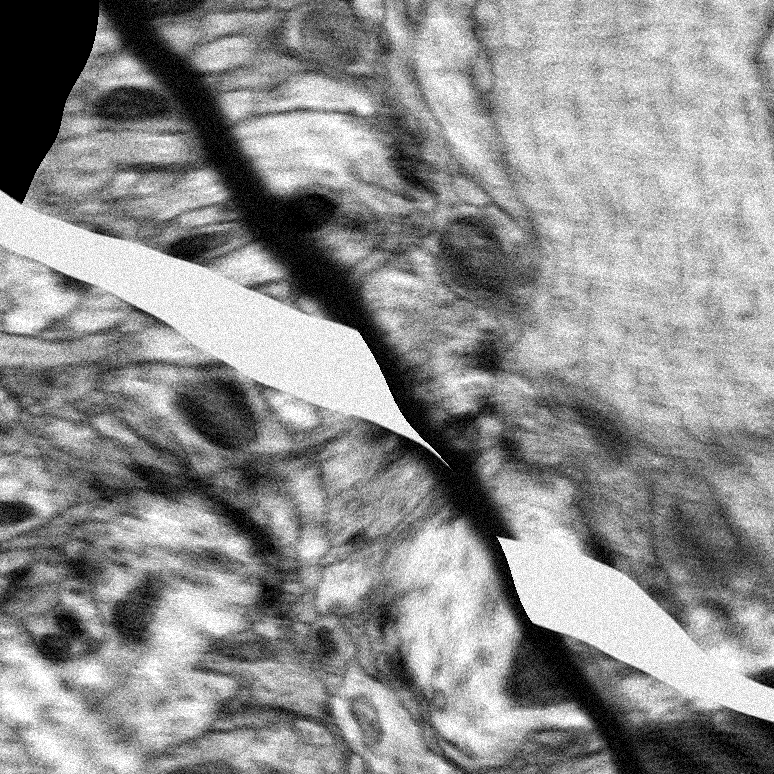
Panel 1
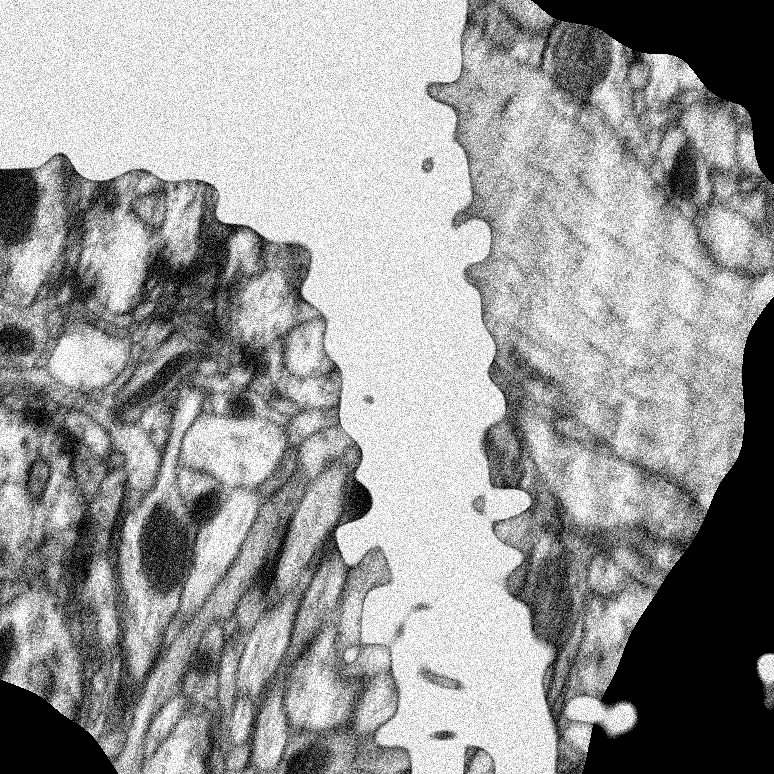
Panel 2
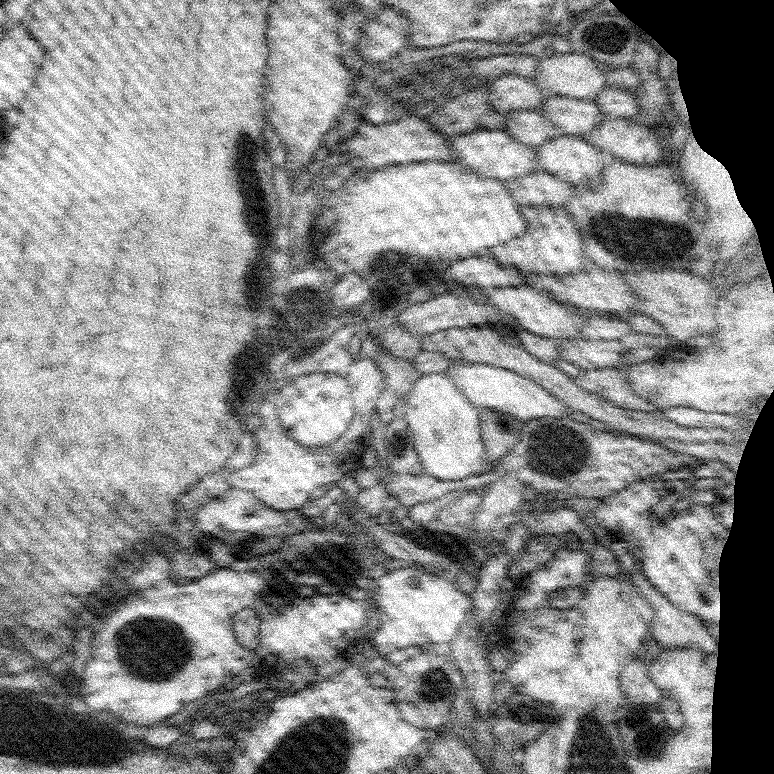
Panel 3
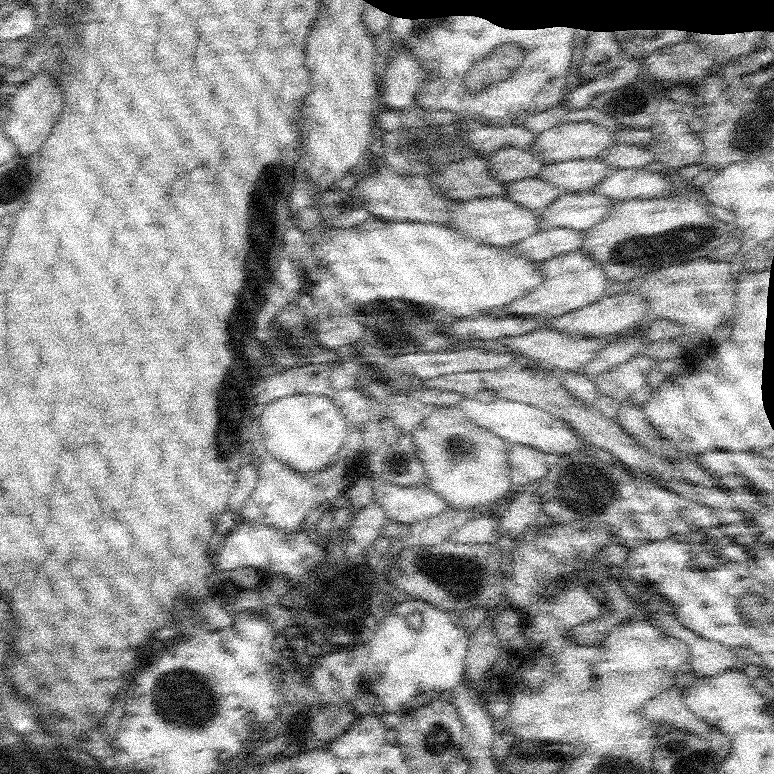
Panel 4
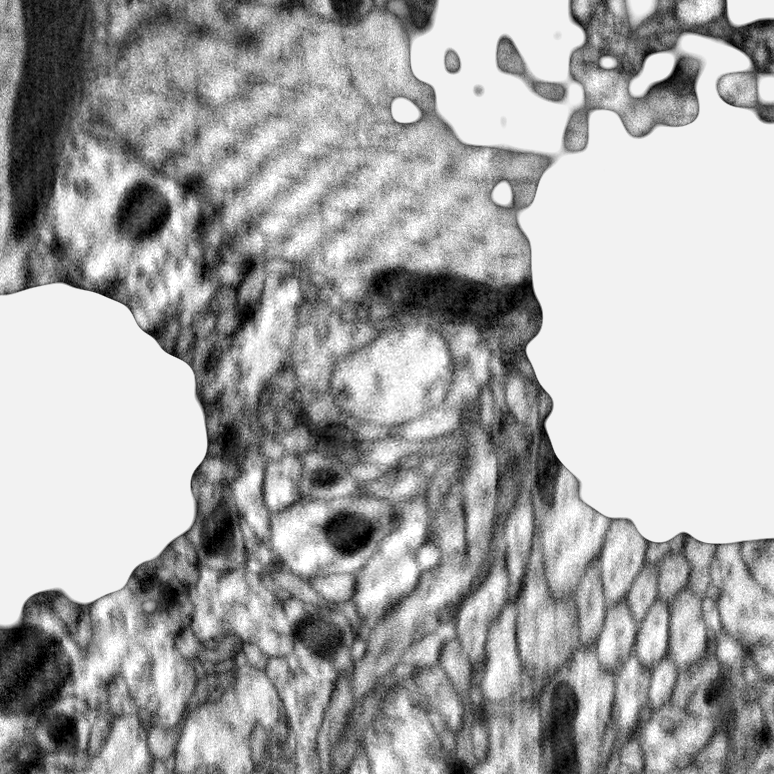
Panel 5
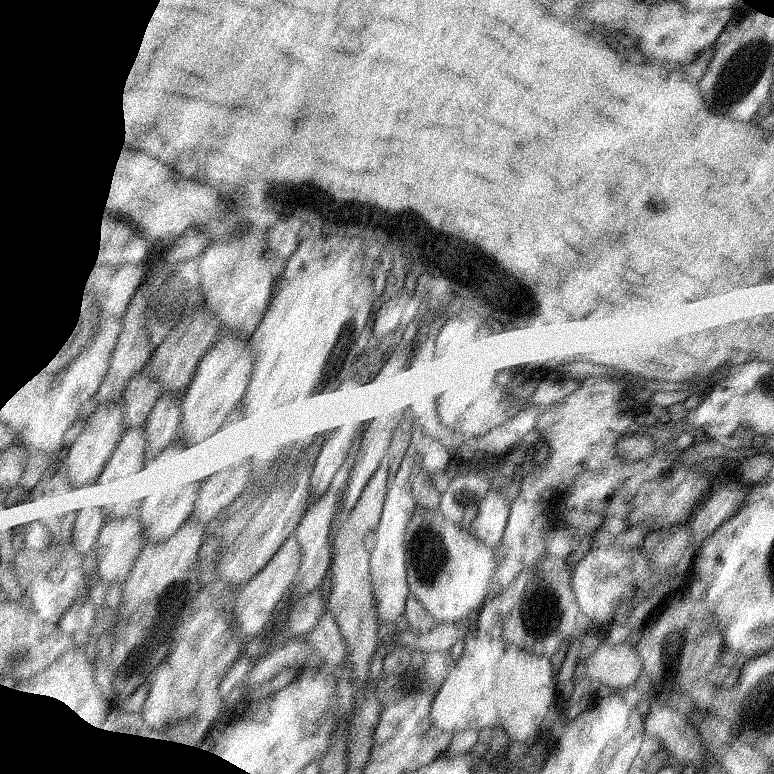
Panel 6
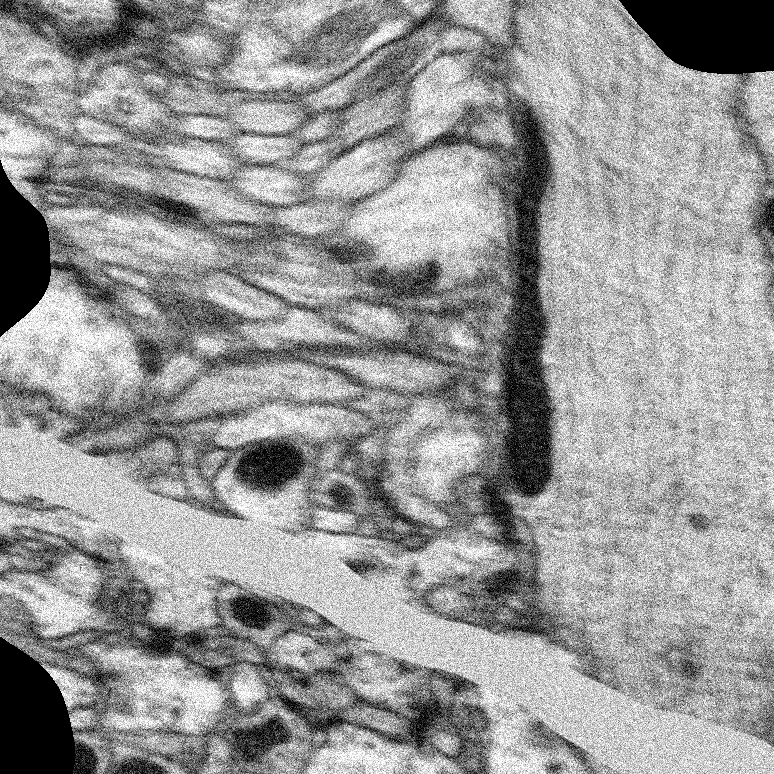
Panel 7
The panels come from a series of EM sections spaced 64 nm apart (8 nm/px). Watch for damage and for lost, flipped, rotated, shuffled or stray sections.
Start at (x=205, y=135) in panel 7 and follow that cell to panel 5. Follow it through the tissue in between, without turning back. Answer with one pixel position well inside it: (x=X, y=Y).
(x=663, y=675)

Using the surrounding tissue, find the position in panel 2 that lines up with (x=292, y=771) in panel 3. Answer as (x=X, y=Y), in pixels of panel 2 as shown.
(x=10, y=182)

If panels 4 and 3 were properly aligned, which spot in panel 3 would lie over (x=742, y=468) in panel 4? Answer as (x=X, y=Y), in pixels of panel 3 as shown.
(x=710, y=423)

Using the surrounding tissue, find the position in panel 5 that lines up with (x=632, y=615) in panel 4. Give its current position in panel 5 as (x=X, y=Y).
(x=204, y=672)

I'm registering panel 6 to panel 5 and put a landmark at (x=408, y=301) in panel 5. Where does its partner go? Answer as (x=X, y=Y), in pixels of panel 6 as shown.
(x=495, y=296)

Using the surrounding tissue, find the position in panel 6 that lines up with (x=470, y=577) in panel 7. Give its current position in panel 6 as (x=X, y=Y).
(x=612, y=422)

